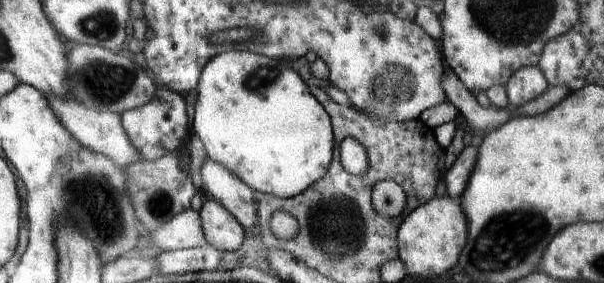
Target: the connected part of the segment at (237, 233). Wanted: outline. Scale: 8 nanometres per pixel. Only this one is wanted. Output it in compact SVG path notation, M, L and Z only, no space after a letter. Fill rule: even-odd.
M207 200L198 212L204 236L211 246L222 252L237 251L241 247L245 239L243 225L226 206L215 200Z

